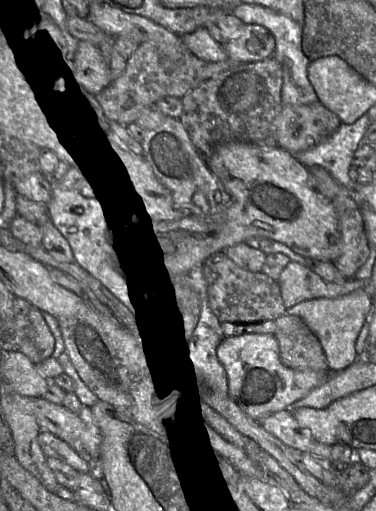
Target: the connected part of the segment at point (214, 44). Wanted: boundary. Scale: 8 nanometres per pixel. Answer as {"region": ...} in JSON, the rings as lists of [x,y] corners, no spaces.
{"region":[[[205,27],[180,36],[186,48],[196,57],[207,62],[222,62],[229,59],[222,44],[218,43]]]}

